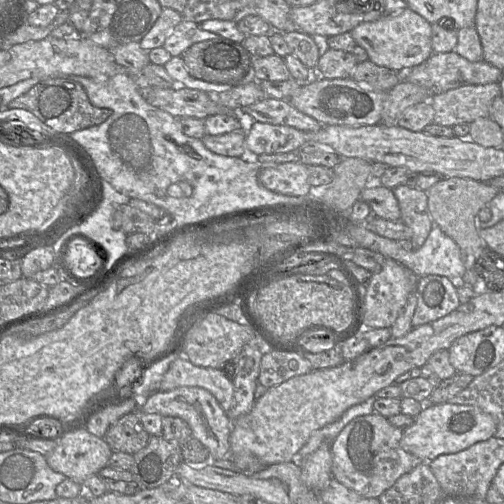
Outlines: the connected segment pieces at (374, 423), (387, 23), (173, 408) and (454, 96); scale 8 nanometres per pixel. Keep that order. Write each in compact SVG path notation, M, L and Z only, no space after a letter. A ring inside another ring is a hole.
M379 413L358 416L351 420L331 442L333 478L366 498L378 498L404 474L413 470L423 461L401 447L403 430L393 426Z
M408 7L395 14L385 14L375 21L362 22L350 33L356 44L365 49L371 62L396 72L410 70L434 53L431 46L431 24Z
M179 387L170 391L158 391L142 402L139 413L157 413L162 417L178 417L190 427L192 437L200 441L210 452L214 460L229 457L230 434L233 421L227 416L216 398L207 390L200 387Z
M499 83L462 85L433 95L429 100L434 109L433 123L453 127L489 117L490 105L500 95Z

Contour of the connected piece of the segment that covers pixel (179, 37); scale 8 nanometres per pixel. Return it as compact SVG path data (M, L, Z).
M182 20L167 37L162 47L172 56L180 56L192 44L216 37L217 34L203 30L199 24Z

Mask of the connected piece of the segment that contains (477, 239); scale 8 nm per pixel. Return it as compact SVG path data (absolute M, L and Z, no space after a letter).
M441 177L425 192L433 224L452 238L465 256L478 258L486 244L475 228L475 216L480 209L488 206L499 191L487 182L461 177Z

